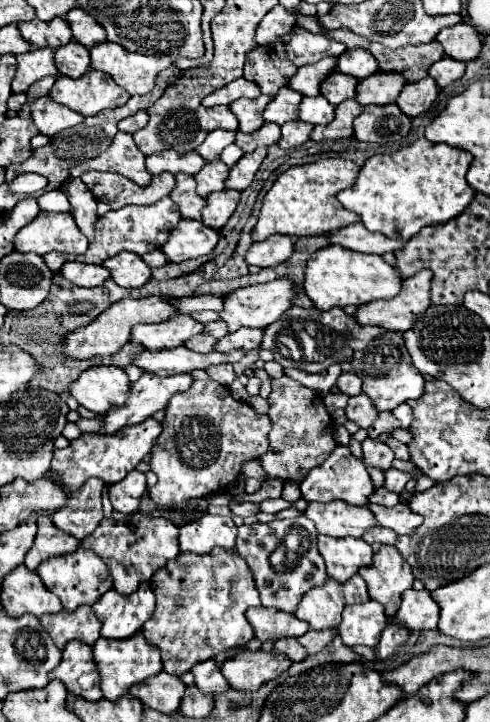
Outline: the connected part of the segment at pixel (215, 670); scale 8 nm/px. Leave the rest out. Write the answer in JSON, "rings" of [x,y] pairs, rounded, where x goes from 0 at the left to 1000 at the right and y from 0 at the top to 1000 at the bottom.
{"rings":[[[422,914],[422,917],[406,917],[402,922],[394,922],[394,936],[398,936],[398,950],[414,958],[414,961],[431,961],[443,964],[451,958],[459,958],[467,950],[447,928],[447,922],[439,920],[439,914]]]}

